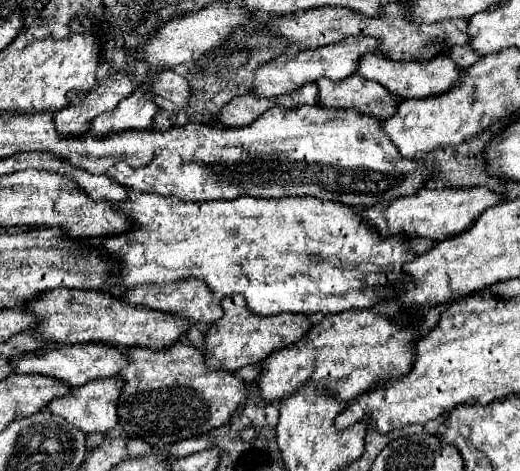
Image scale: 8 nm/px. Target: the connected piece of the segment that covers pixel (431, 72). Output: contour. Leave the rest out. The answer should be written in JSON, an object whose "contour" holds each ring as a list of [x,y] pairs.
{"contour":[[[373,52],[373,54],[365,54],[363,58],[359,58],[359,66],[357,66],[359,76],[367,78],[367,80],[375,80],[381,86],[385,86],[393,96],[397,98],[427,98],[427,96],[435,96],[441,92],[447,92],[461,74],[461,68],[447,56],[437,56],[431,58],[427,62],[393,62],[383,58],[383,54]]]}

